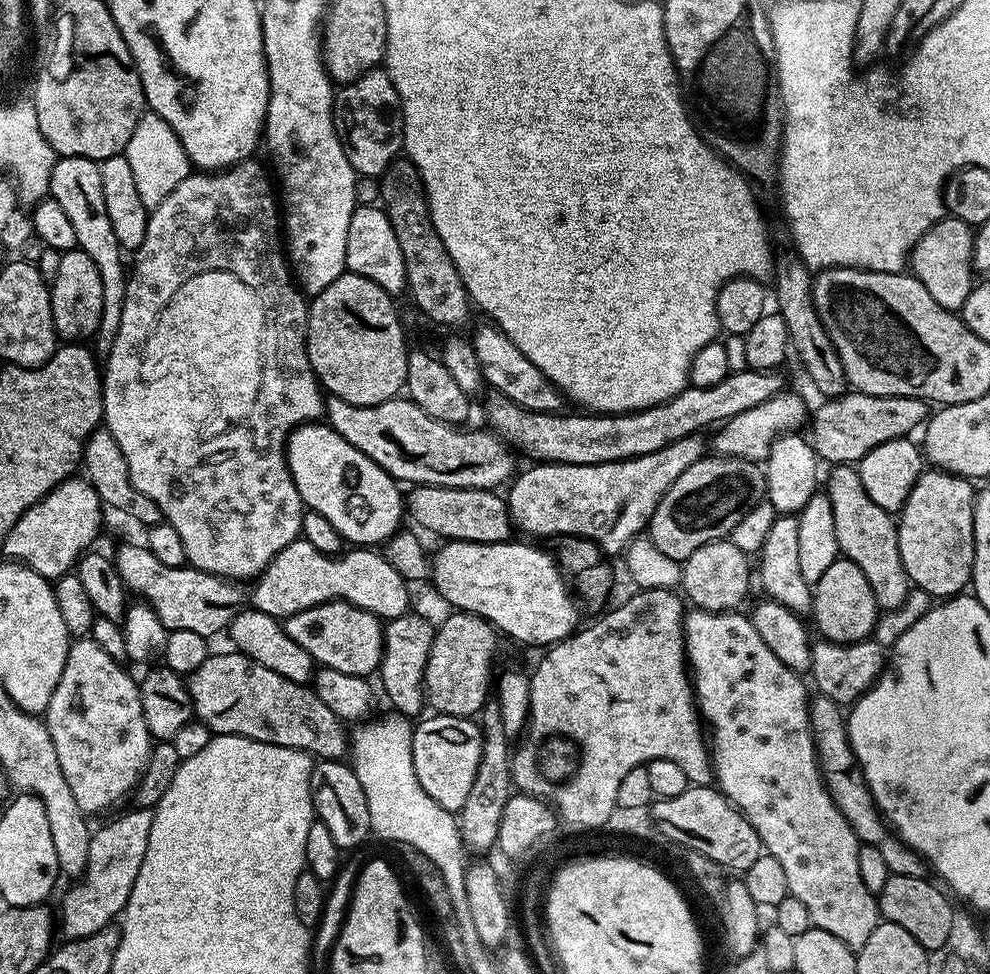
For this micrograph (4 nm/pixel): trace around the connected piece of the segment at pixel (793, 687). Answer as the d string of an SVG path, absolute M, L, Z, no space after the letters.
M692 610L684 618L684 655L690 669L692 690L696 693L696 707L703 723L712 724L710 755L715 787L728 799L728 803L733 808L737 808L747 818L750 826L754 826L763 851L769 856L778 858L782 871L786 873L786 886L789 893L794 898L798 898L798 902L806 905L806 911L809 912L812 919L812 927L826 930L826 934L834 934L834 938L841 940L847 948L858 950L862 946L866 946L866 938L870 938L870 934L874 934L876 925L881 923L880 906L877 897L870 890L866 890L866 882L862 882L862 873L858 870L858 850L862 842L856 837L856 831L852 829L850 822L834 802L834 798L828 793L824 773L820 770L820 757L816 754L816 740L812 737L810 714L808 713L809 685L801 673L783 664L778 658L778 654L774 654L774 650L770 650L770 646L766 646L766 642L762 642L762 638L758 638L758 630L754 630L751 619L745 613L743 616L742 613L743 611L740 610L730 612Z

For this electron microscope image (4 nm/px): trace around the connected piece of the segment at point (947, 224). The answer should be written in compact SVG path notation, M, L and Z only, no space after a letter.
M948 214L945 215L943 220L939 220L933 228L926 230L926 234L922 234L922 238L913 246L910 253L911 275L916 276L918 282L922 282L922 286L926 286L926 290L930 290L930 298L934 298L934 302L938 302L938 306L942 306L948 312L959 313L960 307L966 302L966 294L970 294L974 283L974 269L972 267L973 235L974 228L971 225L960 221L956 216Z

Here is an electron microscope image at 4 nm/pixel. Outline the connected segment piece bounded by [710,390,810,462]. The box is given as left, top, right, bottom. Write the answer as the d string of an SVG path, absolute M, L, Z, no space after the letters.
M791 390L778 393L774 398L762 402L762 406L754 406L750 410L742 410L742 414L734 414L734 418L725 420L715 429L716 437L710 440L715 455L733 456L743 460L763 462L770 454L772 442L783 436L785 432L799 433L800 427L807 425L810 420L810 408L804 405L800 396L795 396Z

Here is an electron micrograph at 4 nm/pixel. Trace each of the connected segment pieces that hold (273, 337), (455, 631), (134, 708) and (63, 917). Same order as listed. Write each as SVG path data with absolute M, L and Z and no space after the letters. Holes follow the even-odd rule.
M249 158L240 164L236 164L233 168L225 168L214 172L206 172L203 170L197 171L195 174L183 180L178 186L174 186L174 190L166 199L164 199L157 208L151 209L148 225L146 226L146 238L142 238L142 246L135 249L134 256L136 261L131 261L130 271L128 272L128 285L126 286L126 298L122 306L122 322L118 326L118 334L114 338L114 346L107 352L106 359L102 364L102 379L104 381L104 418L102 421L103 427L108 429L110 434L114 434L114 442L118 442L122 454L126 454L126 466L130 470L130 482L138 490L142 490L142 494L146 494L146 498L150 498L158 506L161 517L170 526L174 526L174 530L178 530L178 538L182 538L182 546L186 549L186 558L191 567L209 572L215 576L222 576L225 580L234 580L237 582L251 581L253 578L265 572L275 556L282 549L290 546L290 542L294 542L300 535L300 527L304 521L305 506L300 501L298 490L294 486L294 478L288 469L288 435L294 431L300 424L310 424L319 421L324 416L324 402L326 399L325 393L322 391L320 381L317 380L314 370L310 366L310 358L308 357L308 304L305 297L302 295L299 287L294 283L294 277L290 271L290 265L286 259L286 248L282 243L282 212L278 207L278 196L274 191L274 180L270 175L269 169L256 161L256 158ZM214 272L238 272L246 282L250 282L254 288L258 288L262 292L262 298L266 302L268 308L268 328L270 336L268 336L268 346L266 346L266 372L264 372L264 388L262 394L254 406L254 412L240 424L240 426L232 426L228 430L220 432L220 438L210 442L208 446L202 444L200 452L196 452L196 458L190 456L190 460L178 460L178 446L170 444L172 436L172 426L174 426L174 418L180 416L180 406L174 406L178 410L172 410L172 414L168 412L168 400L164 400L162 394L150 394L150 388L144 388L142 380L136 376L138 372L134 370L134 358L140 356L140 348L142 340L148 332L148 326L154 320L156 310L166 302L166 298L170 294L176 292L176 288L188 280L190 276L208 276Z
M459 610L451 613L453 616L445 618L432 633L432 645L430 646L430 658L426 662L424 671L424 699L427 707L433 713L442 716L466 716L475 717L483 708L485 702L490 699L488 683L493 683L492 659L496 656L496 639L498 633L487 620L480 616L473 616L471 612Z
M91 638L73 639L68 646L62 678L58 678L58 686L46 713L48 733L54 742L54 750L58 750L58 762L62 766L62 774L66 774L66 786L70 786L75 801L85 814L108 812L127 796L129 799L152 755L154 741L142 714L140 686L137 677L132 677L124 667L121 661L110 658L110 654L106 654L106 650Z
M136 808L131 811L95 831L91 856L85 862L82 875L60 904L58 928L59 931L60 928L64 931L65 941L86 939L95 931L102 930L113 921L111 919L114 916L119 917L128 904L134 882L146 856L154 814L154 810L148 808Z

